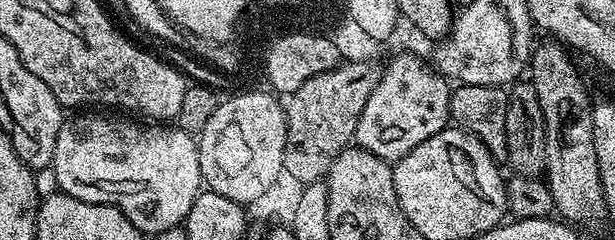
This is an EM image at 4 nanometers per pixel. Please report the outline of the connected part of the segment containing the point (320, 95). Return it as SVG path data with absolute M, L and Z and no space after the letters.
M348 60L324 74L316 74L316 78L308 78L308 82L289 93L285 101L286 145L282 167L287 177L299 180L299 185L321 181L330 171L332 162L336 162L344 149L351 147L360 114L364 114L364 102L368 102L382 77L381 63Z

